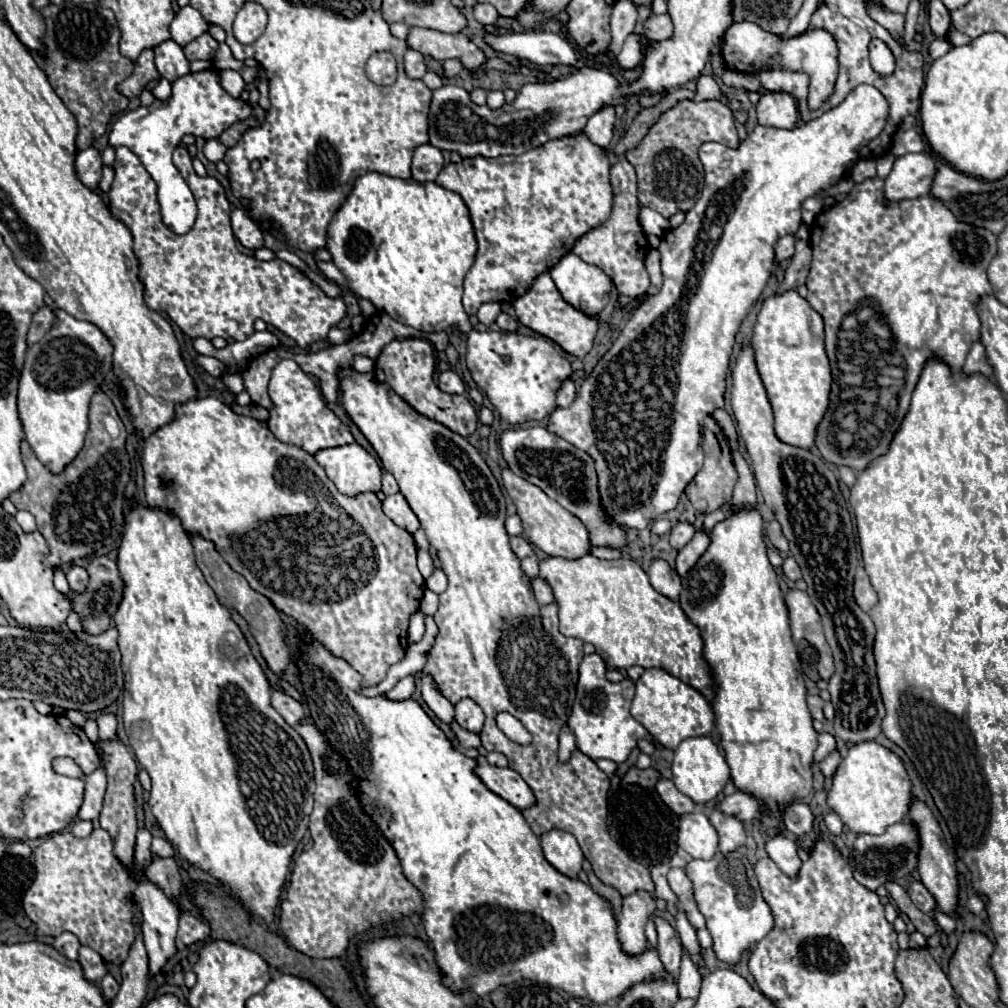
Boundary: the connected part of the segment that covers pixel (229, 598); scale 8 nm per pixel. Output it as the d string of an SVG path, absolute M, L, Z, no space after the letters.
M192 536L192 546L194 546L194 554L196 554L196 564L198 568L202 570L206 582L212 586L212 590L216 592L216 596L220 598L220 602L228 608L234 608L242 618L246 618L248 626L250 626L250 632L254 636L254 640L258 642L260 646L260 652L268 664L268 668L276 674L280 674L288 662L290 662L290 648L286 646L284 642L284 630L282 630L282 618L278 614L278 610L274 608L274 604L258 594L256 590L250 588L250 584L244 580L244 576L240 576L238 572L234 572L224 560L222 556L216 552L214 544L200 538L200 536Z

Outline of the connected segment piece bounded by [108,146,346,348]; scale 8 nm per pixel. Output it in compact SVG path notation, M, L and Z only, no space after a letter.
M120 146L116 148L116 162L114 162L114 182L110 188L110 214L124 222L130 232L134 234L134 254L138 258L138 278L144 284L144 302L150 310L166 314L186 336L190 338L206 338L212 340L216 336L222 338L232 338L232 340L246 340L254 332L254 320L260 318L266 324L278 328L300 348L308 348L310 344L318 340L328 338L328 330L336 326L344 316L346 316L346 304L344 300L338 298L328 298L318 284L314 284L302 270L294 268L292 264L284 260L268 260L260 262L254 256L242 254L236 246L236 238L230 228L230 204L226 200L224 188L216 178L200 178L194 168L192 168L192 158L184 146L178 146L174 150L174 164L182 172L184 180L188 182L196 204L198 204L198 216L196 224L192 226L190 232L178 236L174 234L160 216L160 204L156 198L156 182L152 176L146 172L146 168L140 164L138 156Z

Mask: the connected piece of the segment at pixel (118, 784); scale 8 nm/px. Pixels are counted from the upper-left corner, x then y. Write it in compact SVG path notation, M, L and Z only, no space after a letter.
M118 736L109 741L98 740L97 745L102 752L101 762L104 765L104 772L106 772L106 780L108 780L104 808L100 812L100 826L114 840L114 856L120 860L120 864L124 864L124 868L130 870L132 856L134 856L134 840L136 840L136 830L138 830L136 798L134 798L134 782L136 782L136 774L138 774L138 764L129 747L122 744Z

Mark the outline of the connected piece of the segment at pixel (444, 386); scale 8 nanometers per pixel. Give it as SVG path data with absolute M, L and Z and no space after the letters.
M446 370L438 376L438 386L442 392L450 392L450 394L464 394L464 384L460 380L460 376L452 370Z

